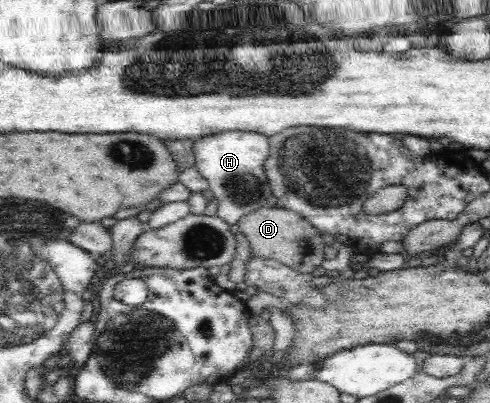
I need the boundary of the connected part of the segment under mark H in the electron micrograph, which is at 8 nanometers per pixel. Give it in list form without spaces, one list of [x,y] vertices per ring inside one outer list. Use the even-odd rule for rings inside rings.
[[[232,131],[210,135],[192,143],[195,170],[207,181],[218,201],[218,215],[228,225],[236,224],[241,216],[267,206],[267,196],[272,193],[265,174],[268,160],[268,137],[261,133]]]

